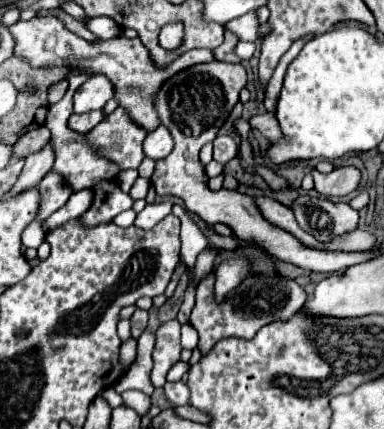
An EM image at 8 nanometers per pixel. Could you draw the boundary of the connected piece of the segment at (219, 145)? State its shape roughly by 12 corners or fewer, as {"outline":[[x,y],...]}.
{"outline":[[234,138],[214,140],[214,160],[228,164],[238,152]]}

